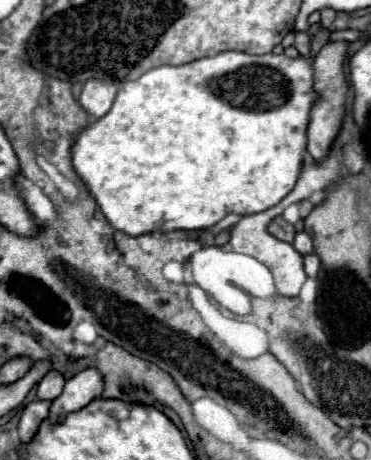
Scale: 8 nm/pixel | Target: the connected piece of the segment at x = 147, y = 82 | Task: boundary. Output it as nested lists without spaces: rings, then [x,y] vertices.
[[[221,52],[217,56],[199,58],[189,64],[181,66],[159,66],[147,70],[141,78],[133,82],[125,82],[117,98],[111,106],[111,110],[91,122],[87,128],[75,134],[75,142],[71,146],[71,160],[77,176],[83,180],[87,192],[95,198],[97,206],[105,214],[107,222],[129,236],[141,236],[155,230],[171,232],[171,230],[203,230],[215,226],[219,220],[223,220],[227,214],[257,214],[267,208],[273,208],[279,204],[295,186],[299,178],[299,170],[305,158],[307,150],[307,124],[309,124],[309,110],[311,104],[317,100],[317,94],[313,90],[313,66],[305,58],[287,58],[285,54],[263,54],[253,56],[245,52]]]

